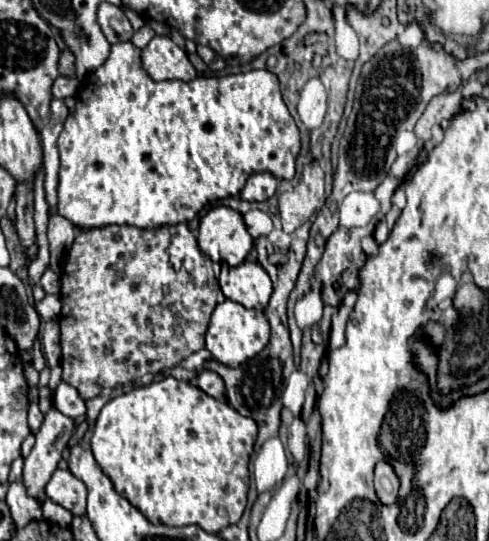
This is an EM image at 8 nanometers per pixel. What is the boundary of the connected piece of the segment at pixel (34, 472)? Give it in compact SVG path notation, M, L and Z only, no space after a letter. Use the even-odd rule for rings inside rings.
M50 407L36 433L36 443L30 455L24 459L24 485L28 487L28 495L44 499L44 485L56 471L72 433L74 419Z

